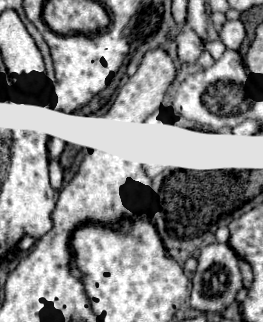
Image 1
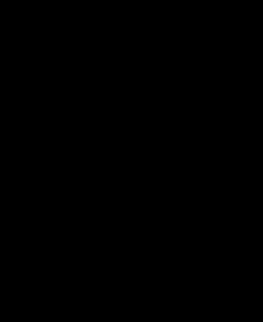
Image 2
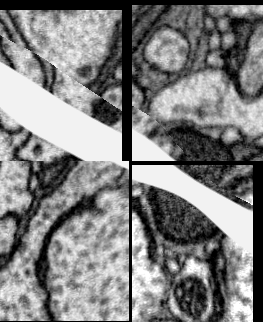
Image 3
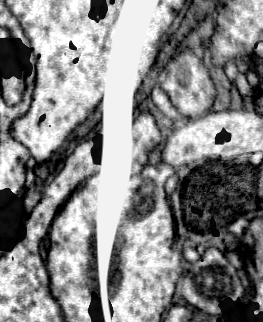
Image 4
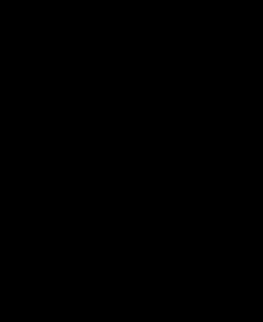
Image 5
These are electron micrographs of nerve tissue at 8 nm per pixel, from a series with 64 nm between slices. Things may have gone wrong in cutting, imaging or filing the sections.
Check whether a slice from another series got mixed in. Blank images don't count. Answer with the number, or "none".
none

